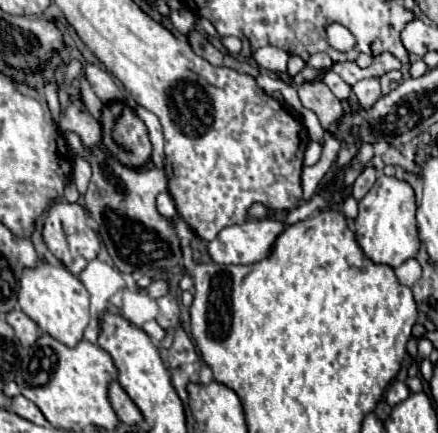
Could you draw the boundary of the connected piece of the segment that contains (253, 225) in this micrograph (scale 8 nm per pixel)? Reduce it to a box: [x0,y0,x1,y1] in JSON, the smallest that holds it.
[209,219,287,265]

